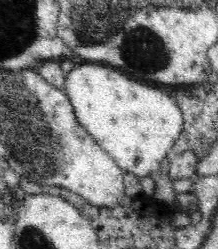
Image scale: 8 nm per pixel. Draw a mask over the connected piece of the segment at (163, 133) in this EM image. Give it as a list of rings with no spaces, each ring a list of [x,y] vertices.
[[[69,66],[61,93],[67,95],[82,128],[107,150],[117,166],[142,180],[149,179],[151,173],[161,168],[163,158],[173,154],[174,143],[184,128],[183,113],[173,96],[157,86],[141,84],[111,66]]]

